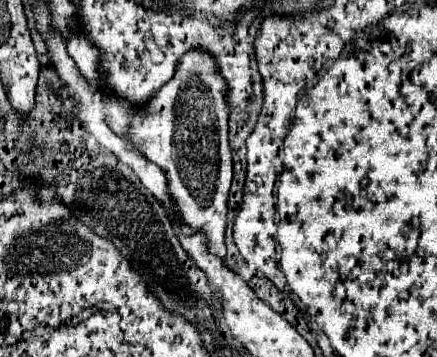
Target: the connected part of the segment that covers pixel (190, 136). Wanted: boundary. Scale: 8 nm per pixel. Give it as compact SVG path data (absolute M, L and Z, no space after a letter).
M188 51L182 55L176 75L168 81L144 107L140 113L132 113L128 103L114 99L110 95L104 97L104 115L108 125L118 135L130 137L138 151L146 155L152 163L162 167L168 177L168 191L176 203L174 217L180 221L182 231L190 235L192 231L204 231L208 235L208 249L224 257L224 229L226 229L226 215L228 215L228 193L232 183L232 153L228 147L228 107L224 103L226 83L218 75L218 67L212 57L202 55L200 51Z

